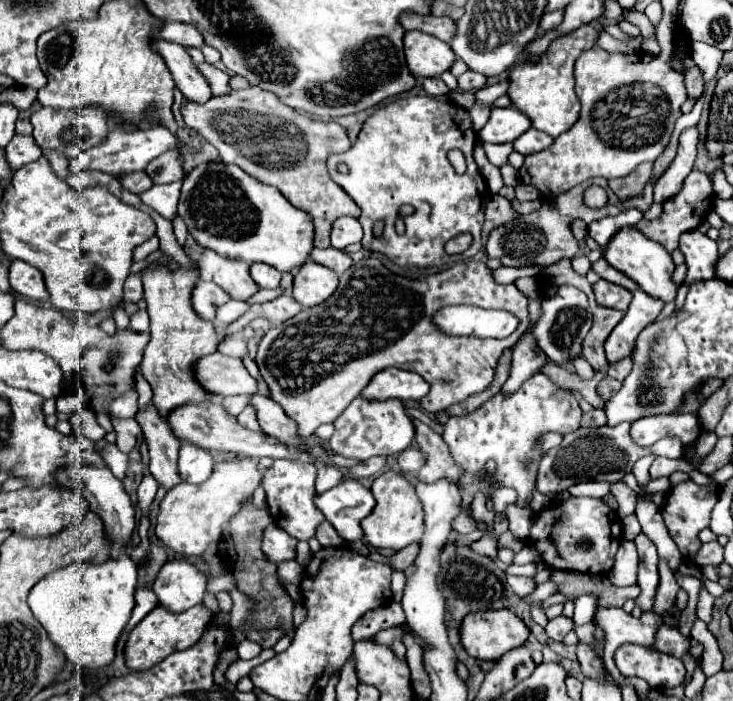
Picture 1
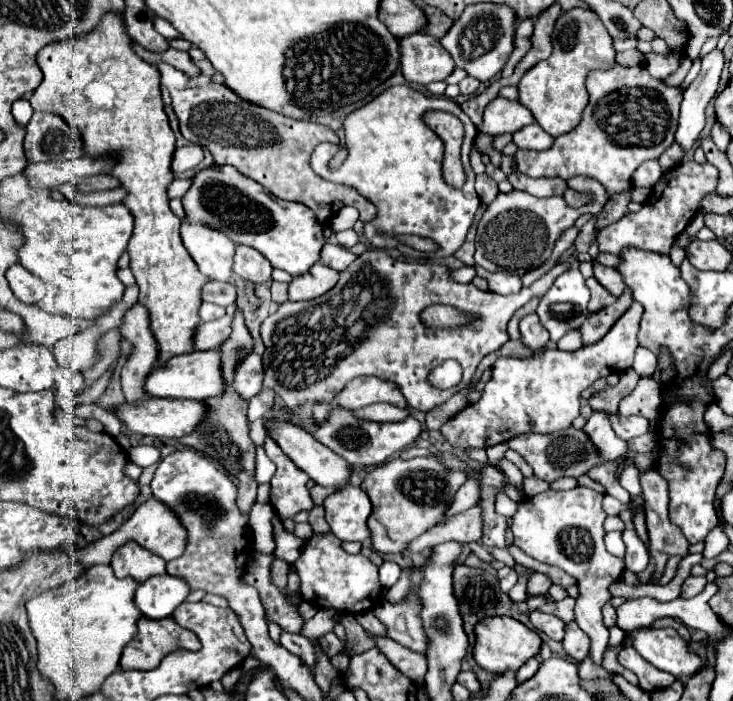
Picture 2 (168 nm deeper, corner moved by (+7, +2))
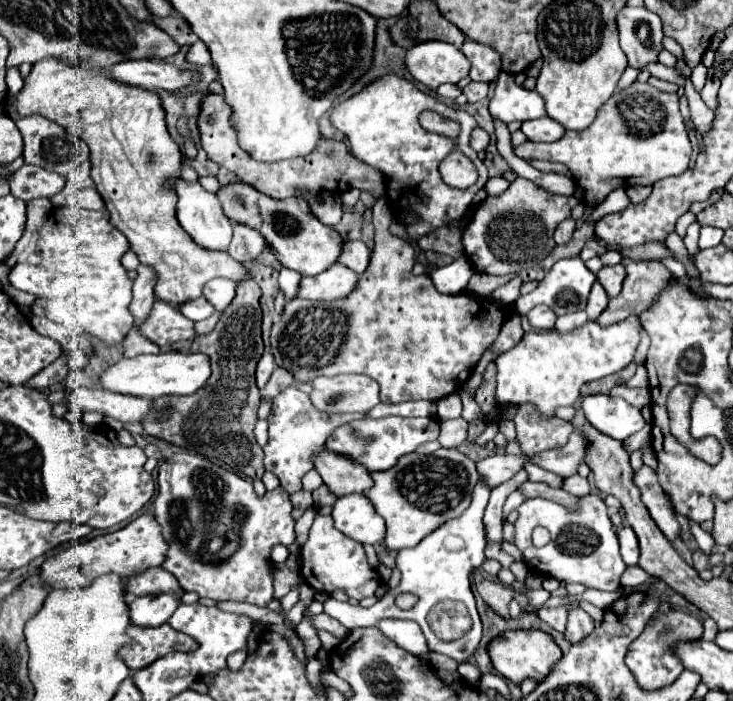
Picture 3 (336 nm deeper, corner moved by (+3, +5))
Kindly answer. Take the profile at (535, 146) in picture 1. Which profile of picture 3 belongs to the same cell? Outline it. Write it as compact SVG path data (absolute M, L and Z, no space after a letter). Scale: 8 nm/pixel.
M541 117L541 119L531 119L525 121L521 131L527 135L529 141L559 141L565 135L565 127L551 117Z

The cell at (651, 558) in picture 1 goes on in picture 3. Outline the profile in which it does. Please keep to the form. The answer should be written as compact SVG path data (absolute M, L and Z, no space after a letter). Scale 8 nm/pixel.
M625 527L617 533L619 537L619 545L621 545L621 557L627 565L637 565L639 561L639 543L637 543L637 537L633 533L631 527Z

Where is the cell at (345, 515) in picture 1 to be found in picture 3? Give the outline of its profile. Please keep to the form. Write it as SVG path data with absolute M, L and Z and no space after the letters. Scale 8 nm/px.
M365 495L339 497L333 507L333 521L343 535L363 545L375 545L385 539L385 521L367 503Z

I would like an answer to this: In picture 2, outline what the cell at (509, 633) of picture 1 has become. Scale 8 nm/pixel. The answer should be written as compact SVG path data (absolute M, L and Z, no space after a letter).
M493 616L493 618L481 620L475 626L473 658L487 672L501 674L505 670L519 670L525 660L529 660L539 652L539 646L541 646L541 638L519 620L507 618L507 616Z

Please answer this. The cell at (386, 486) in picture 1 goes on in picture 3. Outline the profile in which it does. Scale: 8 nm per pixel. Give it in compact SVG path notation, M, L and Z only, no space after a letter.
M441 447L431 455L409 453L399 459L395 469L371 473L371 477L375 485L363 495L387 523L387 549L401 551L405 547L415 547L423 537L427 537L427 533L463 513L471 505L471 491L479 473L475 469L475 461L465 453Z

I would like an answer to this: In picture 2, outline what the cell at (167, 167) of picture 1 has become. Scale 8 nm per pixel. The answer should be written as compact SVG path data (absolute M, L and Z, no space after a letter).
M187 144L175 150L173 160L171 160L171 170L177 172L185 172L195 168L199 162L203 160L203 148L199 144Z

